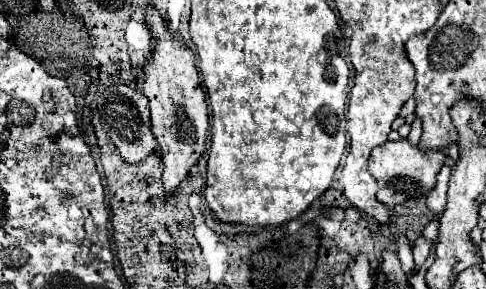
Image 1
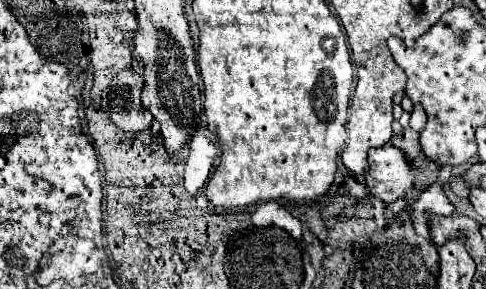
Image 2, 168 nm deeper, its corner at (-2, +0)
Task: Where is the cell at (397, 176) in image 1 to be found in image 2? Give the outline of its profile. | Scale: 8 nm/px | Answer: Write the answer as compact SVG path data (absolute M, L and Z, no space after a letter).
M386 145L368 151L368 171L362 175L362 181L370 195L392 203L404 197L404 191L414 185L414 177L416 171L400 149Z

